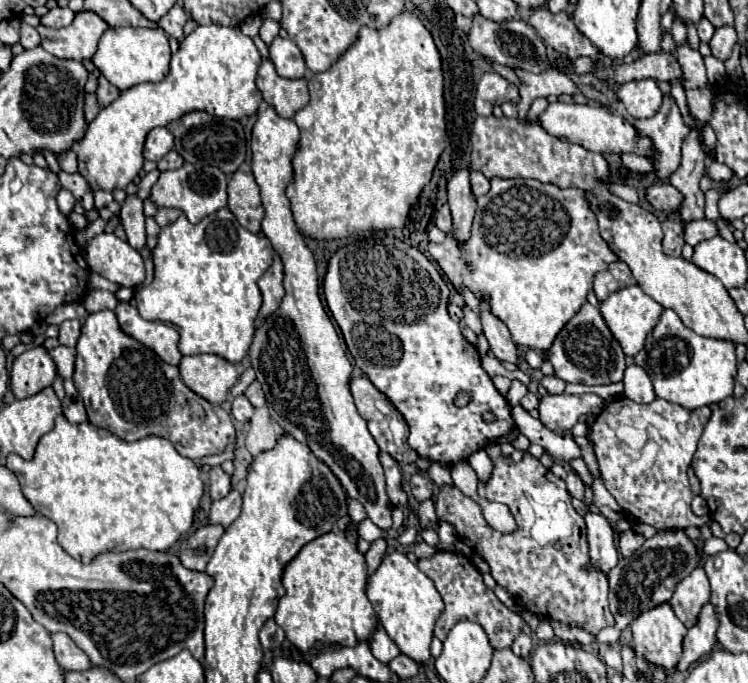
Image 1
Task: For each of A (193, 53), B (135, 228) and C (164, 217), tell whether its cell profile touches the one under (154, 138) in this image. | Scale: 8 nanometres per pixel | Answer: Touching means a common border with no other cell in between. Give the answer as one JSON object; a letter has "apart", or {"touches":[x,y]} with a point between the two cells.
{"A":{"touches":[145,139]},"B":"apart","C":"apart"}

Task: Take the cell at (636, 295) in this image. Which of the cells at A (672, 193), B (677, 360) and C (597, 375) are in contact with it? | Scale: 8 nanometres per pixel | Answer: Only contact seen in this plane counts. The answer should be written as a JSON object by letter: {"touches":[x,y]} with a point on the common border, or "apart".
{"A":"apart","B":{"touches":[650,334]},"C":{"touches":[611,331]}}

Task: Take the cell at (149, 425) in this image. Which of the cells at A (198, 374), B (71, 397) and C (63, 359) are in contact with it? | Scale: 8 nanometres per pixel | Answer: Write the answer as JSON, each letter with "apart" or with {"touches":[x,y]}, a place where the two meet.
{"A":{"touches":[195,392]},"B":{"touches":[81,397]},"C":{"touches":[74,362]}}

